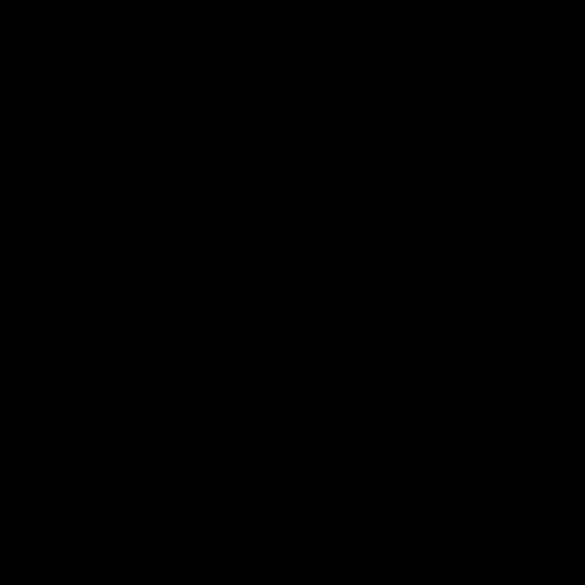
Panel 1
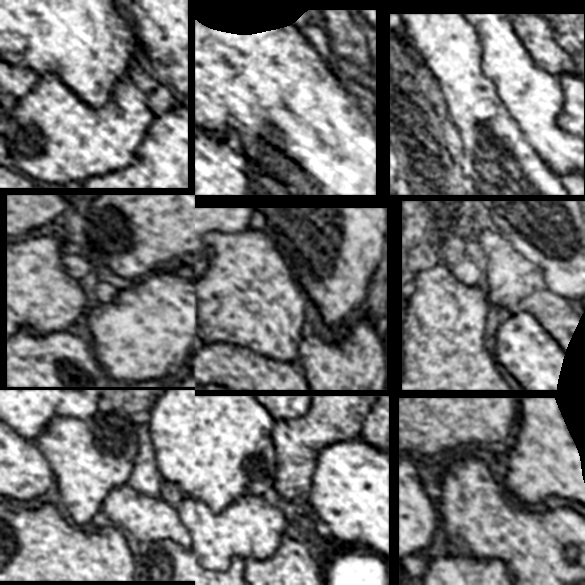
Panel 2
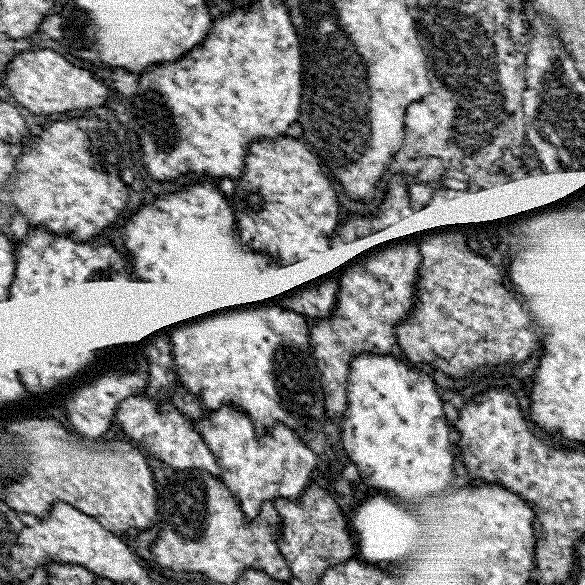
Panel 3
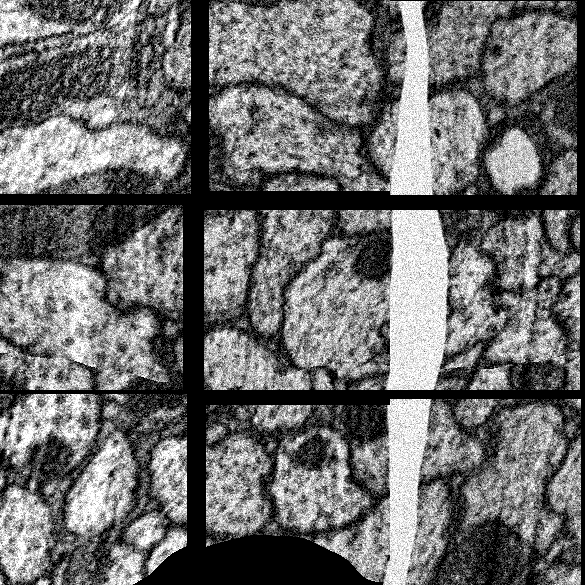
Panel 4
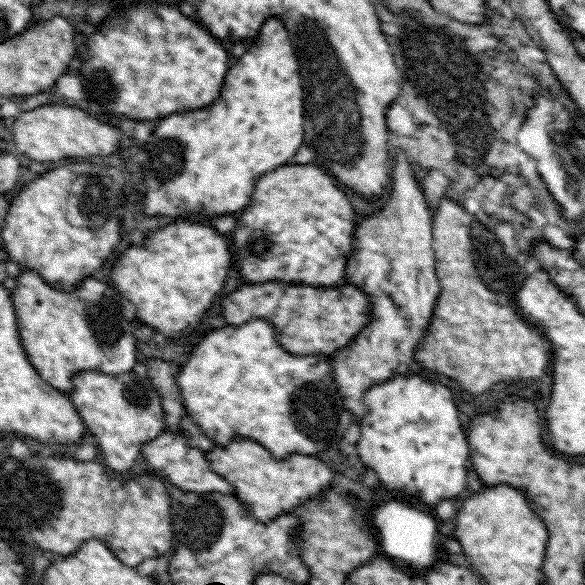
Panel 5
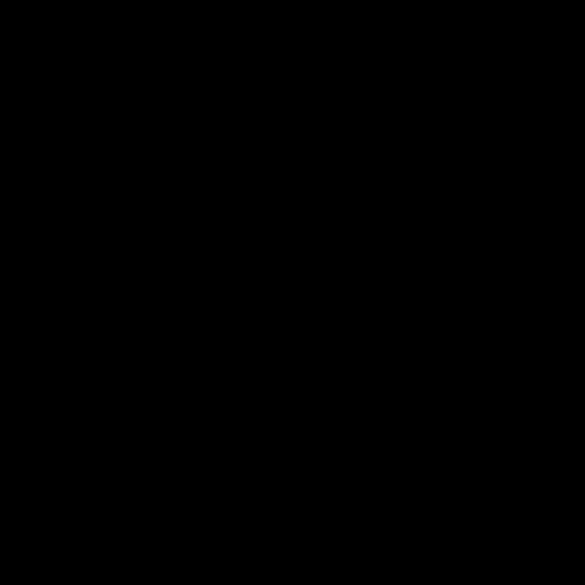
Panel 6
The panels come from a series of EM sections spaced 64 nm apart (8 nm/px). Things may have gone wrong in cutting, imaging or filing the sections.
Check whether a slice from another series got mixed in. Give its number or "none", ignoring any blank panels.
none

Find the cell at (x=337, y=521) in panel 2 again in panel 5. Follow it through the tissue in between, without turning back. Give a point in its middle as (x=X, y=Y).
(x=415, y=439)

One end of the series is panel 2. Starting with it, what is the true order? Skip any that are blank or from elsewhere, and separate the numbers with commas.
2, 4, 3, 5

